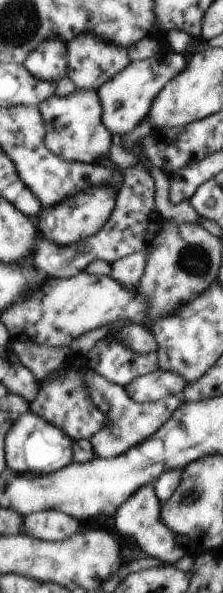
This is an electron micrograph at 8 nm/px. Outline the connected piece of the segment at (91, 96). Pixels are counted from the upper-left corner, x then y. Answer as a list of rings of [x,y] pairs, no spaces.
[[[75,89],[69,96],[52,95],[39,106],[43,114],[44,121],[47,122],[46,144],[56,156],[61,156],[65,161],[77,162],[80,164],[99,165],[101,160],[110,160],[110,150],[112,146],[112,134],[103,123],[103,105],[97,90]]]

